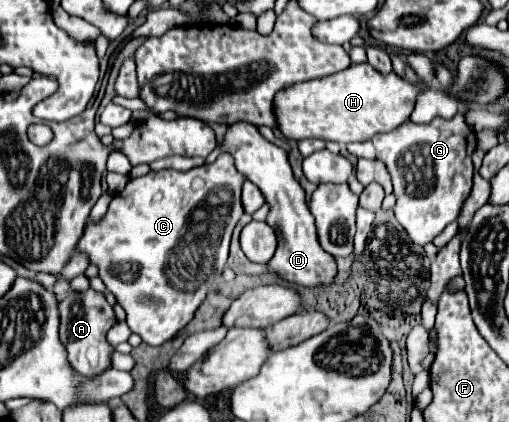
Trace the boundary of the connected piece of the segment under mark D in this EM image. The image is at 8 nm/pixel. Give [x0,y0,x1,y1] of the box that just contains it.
[205,122,337,288]

